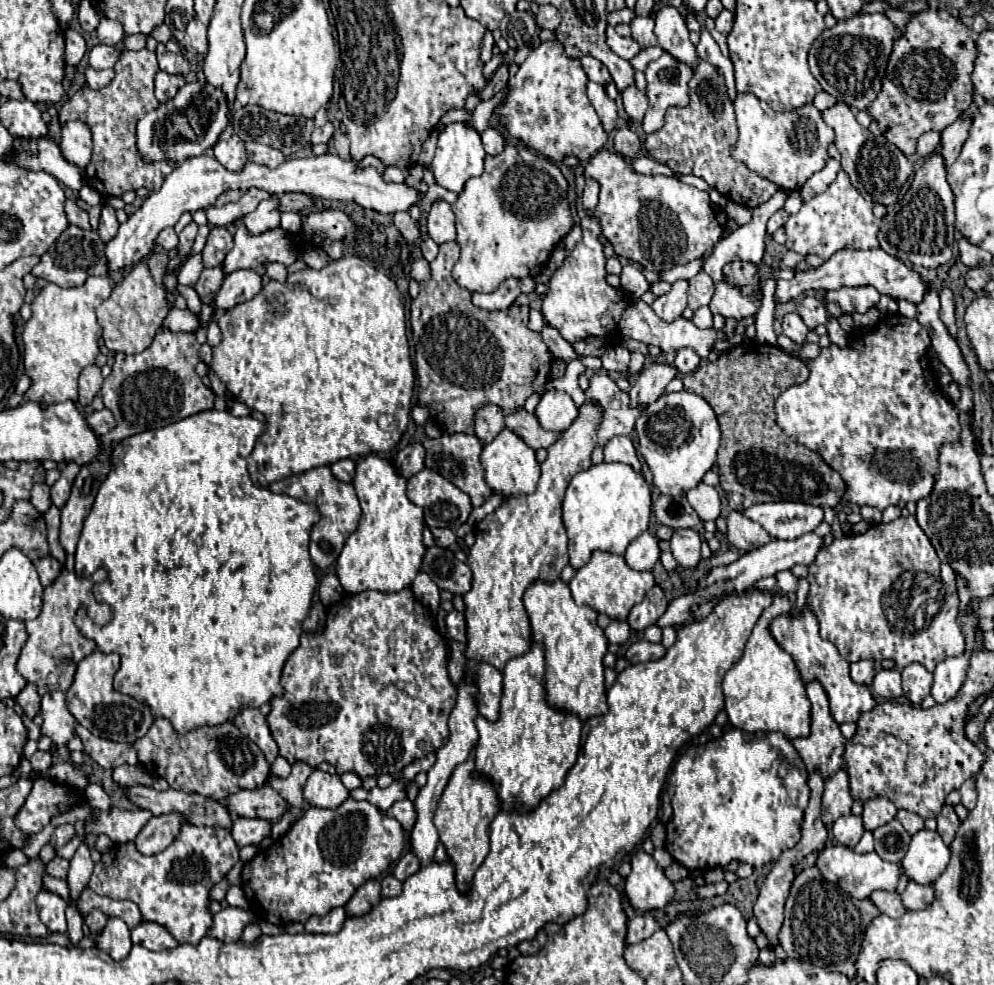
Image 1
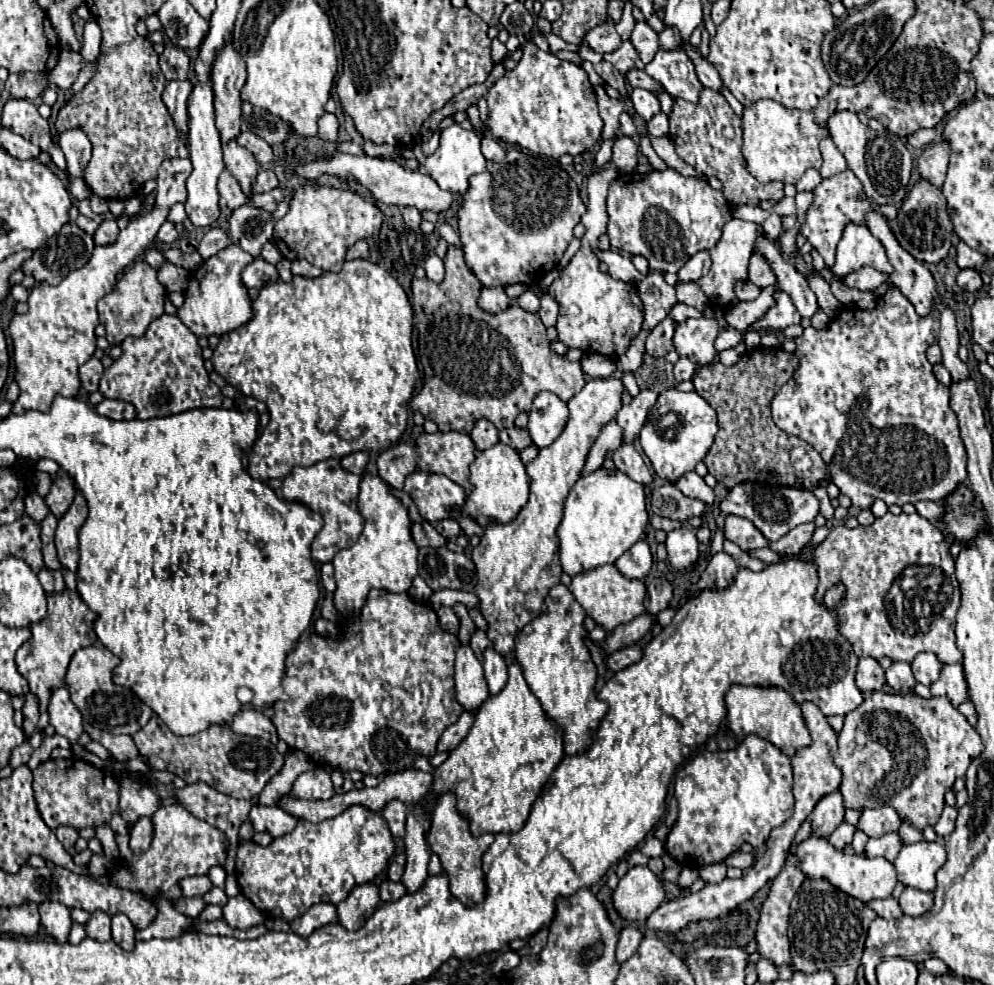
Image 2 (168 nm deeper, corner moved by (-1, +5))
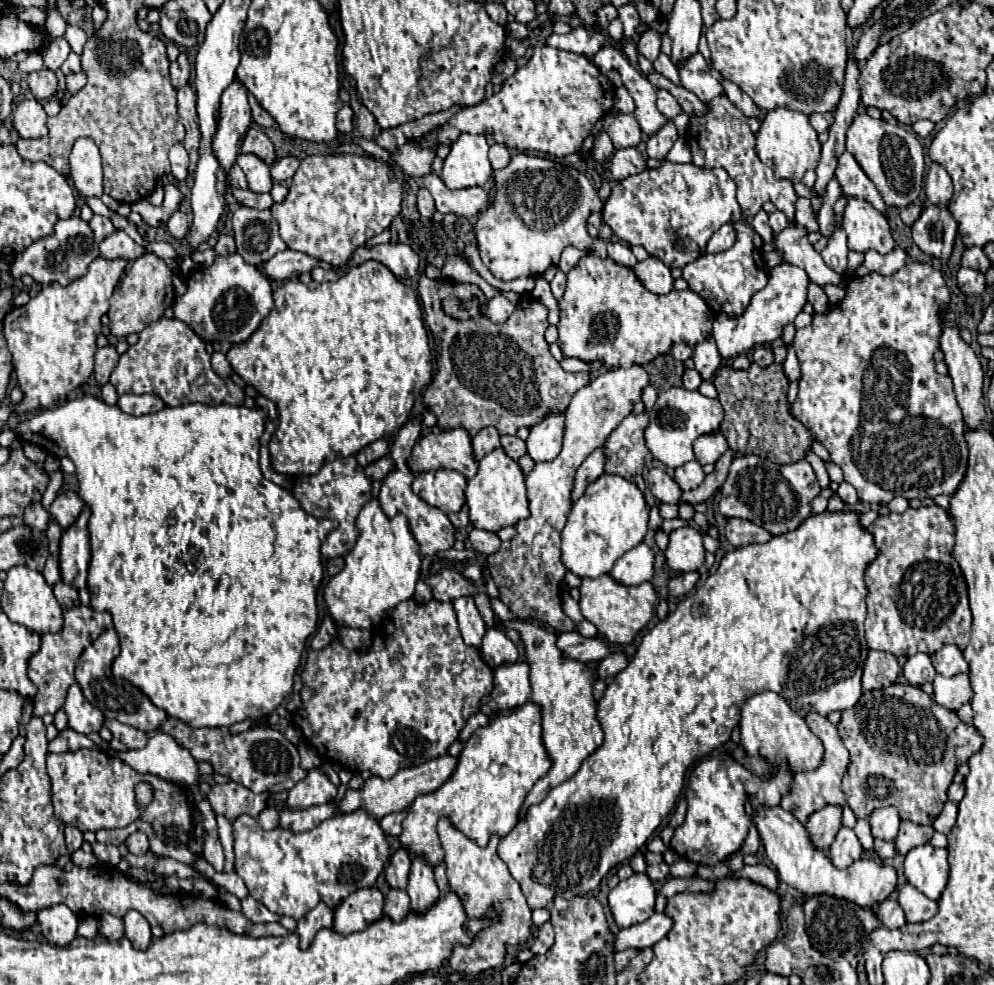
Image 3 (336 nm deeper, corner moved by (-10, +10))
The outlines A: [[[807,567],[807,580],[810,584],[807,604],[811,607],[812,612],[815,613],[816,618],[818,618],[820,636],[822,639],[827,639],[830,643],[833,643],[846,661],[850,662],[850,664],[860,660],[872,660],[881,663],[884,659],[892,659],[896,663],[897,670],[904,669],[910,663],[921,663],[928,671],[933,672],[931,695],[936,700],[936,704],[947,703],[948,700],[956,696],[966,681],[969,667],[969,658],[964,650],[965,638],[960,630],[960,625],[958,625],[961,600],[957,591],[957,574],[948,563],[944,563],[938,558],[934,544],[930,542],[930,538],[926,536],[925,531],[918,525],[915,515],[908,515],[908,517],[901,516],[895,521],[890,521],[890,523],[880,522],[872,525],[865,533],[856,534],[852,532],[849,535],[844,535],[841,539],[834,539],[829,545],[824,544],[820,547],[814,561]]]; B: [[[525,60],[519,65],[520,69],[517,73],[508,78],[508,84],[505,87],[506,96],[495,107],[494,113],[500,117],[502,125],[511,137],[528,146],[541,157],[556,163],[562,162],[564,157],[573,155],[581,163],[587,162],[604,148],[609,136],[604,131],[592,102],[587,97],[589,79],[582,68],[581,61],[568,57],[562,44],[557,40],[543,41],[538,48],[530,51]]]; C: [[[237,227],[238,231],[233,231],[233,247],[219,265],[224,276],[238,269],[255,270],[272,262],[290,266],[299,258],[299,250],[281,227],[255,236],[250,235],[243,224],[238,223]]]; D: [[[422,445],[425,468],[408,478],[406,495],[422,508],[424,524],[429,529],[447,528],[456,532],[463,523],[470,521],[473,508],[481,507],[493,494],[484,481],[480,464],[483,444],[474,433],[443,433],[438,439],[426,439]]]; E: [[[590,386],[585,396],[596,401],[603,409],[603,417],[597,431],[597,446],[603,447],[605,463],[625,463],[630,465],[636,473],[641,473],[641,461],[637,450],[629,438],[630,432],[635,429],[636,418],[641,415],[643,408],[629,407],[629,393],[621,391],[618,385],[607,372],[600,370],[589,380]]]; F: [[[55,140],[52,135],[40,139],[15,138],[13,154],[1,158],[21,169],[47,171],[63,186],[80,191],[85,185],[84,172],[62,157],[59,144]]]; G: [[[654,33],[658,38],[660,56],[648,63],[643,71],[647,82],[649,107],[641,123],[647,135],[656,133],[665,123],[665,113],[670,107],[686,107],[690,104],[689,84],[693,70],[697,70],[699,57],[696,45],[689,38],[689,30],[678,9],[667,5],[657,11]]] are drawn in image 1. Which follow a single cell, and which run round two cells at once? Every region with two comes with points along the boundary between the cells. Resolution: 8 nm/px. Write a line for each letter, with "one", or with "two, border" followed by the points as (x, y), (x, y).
A: two, border (964, 654), (944, 658), (933, 671)
B: one
C: one
D: two, border (425, 468), (435, 470), (455, 484), (469, 497), (473, 507)
E: two, border (628, 436), (616, 435), (603, 448)
F: one
G: two, border (660, 51), (669, 52), (692, 70)

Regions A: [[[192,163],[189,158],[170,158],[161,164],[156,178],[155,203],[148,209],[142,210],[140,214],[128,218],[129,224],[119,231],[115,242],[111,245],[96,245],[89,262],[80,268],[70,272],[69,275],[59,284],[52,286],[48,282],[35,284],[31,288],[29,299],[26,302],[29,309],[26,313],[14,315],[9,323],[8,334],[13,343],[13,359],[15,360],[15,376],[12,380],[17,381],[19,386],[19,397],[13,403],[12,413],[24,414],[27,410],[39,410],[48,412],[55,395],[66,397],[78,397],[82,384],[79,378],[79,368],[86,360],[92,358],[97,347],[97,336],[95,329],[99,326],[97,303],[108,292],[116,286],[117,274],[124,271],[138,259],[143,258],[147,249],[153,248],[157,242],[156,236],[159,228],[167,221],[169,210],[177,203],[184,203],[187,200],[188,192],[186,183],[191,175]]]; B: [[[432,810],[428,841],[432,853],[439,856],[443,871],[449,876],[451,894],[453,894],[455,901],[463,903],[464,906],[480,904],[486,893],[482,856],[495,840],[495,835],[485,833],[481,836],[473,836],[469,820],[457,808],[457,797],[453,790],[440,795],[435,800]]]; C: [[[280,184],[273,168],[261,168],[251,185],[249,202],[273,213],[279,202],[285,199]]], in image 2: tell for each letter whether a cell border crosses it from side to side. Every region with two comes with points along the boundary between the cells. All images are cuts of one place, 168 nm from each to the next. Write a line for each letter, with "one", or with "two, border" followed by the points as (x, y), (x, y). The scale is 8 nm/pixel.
A: one
B: one
C: two, border (279, 185), (264, 191), (249, 197)

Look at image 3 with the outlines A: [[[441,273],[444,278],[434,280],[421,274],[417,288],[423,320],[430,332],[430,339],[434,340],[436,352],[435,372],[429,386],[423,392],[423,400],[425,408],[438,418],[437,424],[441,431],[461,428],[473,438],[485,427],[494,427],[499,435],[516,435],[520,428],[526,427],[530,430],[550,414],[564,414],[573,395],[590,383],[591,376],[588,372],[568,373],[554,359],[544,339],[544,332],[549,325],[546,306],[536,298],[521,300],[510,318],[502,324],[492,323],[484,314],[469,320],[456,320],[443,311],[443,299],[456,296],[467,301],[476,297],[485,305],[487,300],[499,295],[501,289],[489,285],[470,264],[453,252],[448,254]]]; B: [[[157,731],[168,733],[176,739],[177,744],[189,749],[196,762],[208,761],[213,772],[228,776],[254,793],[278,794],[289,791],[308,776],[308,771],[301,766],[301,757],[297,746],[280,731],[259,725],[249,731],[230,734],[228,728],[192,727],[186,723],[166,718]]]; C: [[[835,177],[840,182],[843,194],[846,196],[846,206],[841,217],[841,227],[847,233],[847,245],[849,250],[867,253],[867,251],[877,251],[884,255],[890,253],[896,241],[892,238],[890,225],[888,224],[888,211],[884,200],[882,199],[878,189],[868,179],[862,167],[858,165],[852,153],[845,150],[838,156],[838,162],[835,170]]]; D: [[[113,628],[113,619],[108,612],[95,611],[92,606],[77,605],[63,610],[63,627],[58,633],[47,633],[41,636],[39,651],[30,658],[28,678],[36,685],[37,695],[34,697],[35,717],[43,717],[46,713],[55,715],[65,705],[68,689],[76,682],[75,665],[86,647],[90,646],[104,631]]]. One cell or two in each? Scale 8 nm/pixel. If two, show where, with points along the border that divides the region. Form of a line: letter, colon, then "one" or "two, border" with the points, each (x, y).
A: two, border (444, 278), (454, 282), (473, 283), (485, 296), (486, 300)
B: one
C: two, border (846, 196), (863, 198), (887, 217)
D: one

